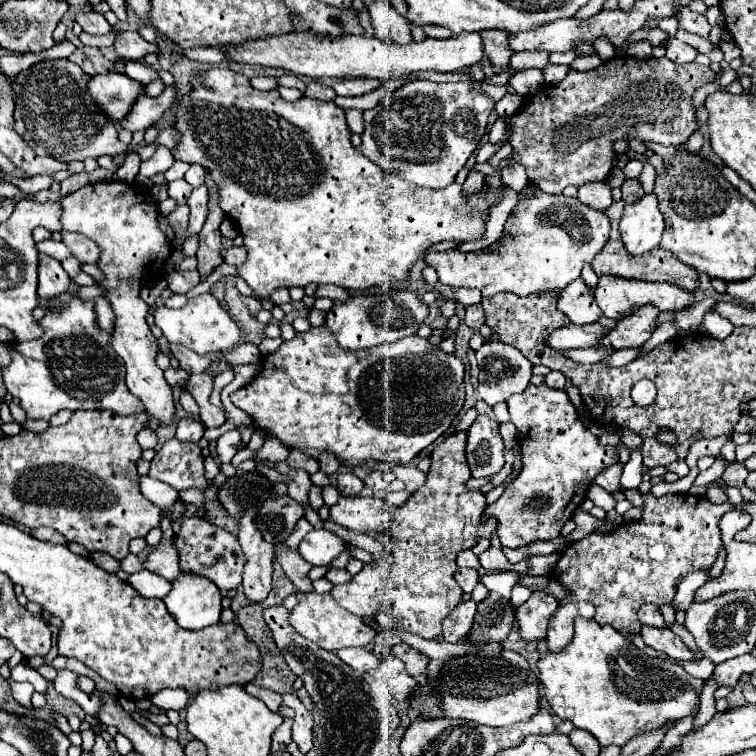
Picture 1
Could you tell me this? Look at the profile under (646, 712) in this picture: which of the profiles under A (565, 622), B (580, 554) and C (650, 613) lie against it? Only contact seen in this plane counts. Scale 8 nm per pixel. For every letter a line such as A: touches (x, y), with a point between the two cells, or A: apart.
A: touches (572, 634)
B: touches (612, 627)
C: apart

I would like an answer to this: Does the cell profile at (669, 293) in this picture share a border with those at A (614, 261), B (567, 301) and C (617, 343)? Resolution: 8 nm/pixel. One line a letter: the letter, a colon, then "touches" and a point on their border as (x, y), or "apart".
A: touches (648, 281)
B: touches (597, 303)
C: touches (640, 307)

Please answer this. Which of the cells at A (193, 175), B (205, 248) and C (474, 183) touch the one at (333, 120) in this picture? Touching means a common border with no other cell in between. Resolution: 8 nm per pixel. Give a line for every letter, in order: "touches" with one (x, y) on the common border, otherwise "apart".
A: touches (200, 165)
B: touches (218, 200)
C: touches (467, 196)

